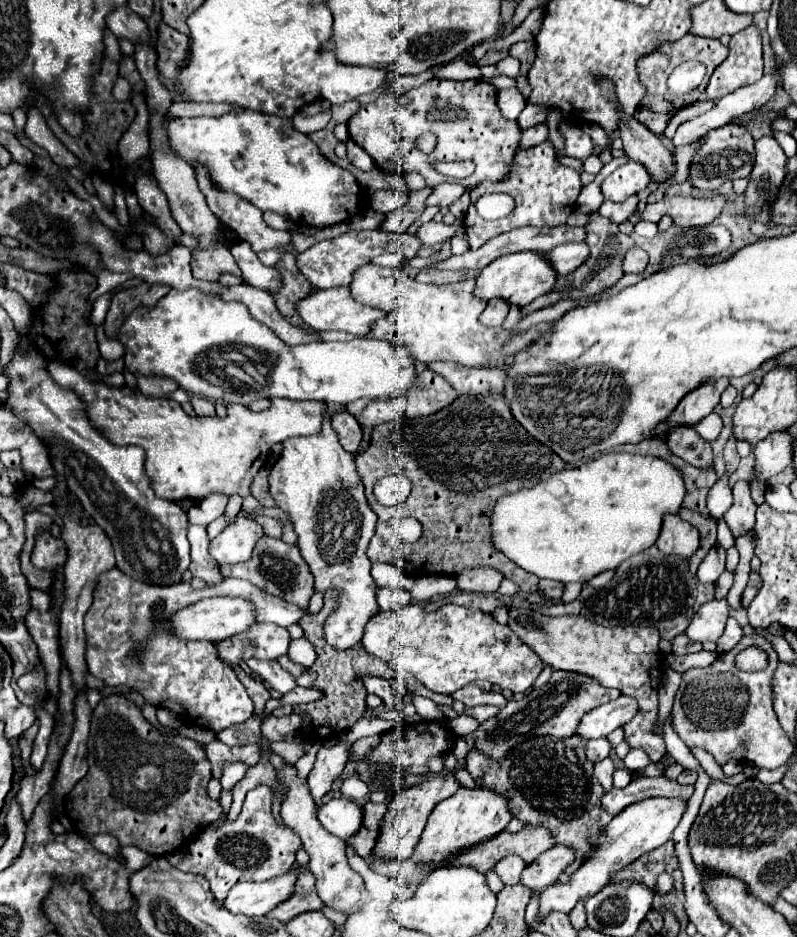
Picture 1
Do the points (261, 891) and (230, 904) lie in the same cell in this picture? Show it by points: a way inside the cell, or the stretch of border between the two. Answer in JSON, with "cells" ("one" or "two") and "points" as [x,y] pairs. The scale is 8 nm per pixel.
{"cells":"one","points":[[250,896]]}

